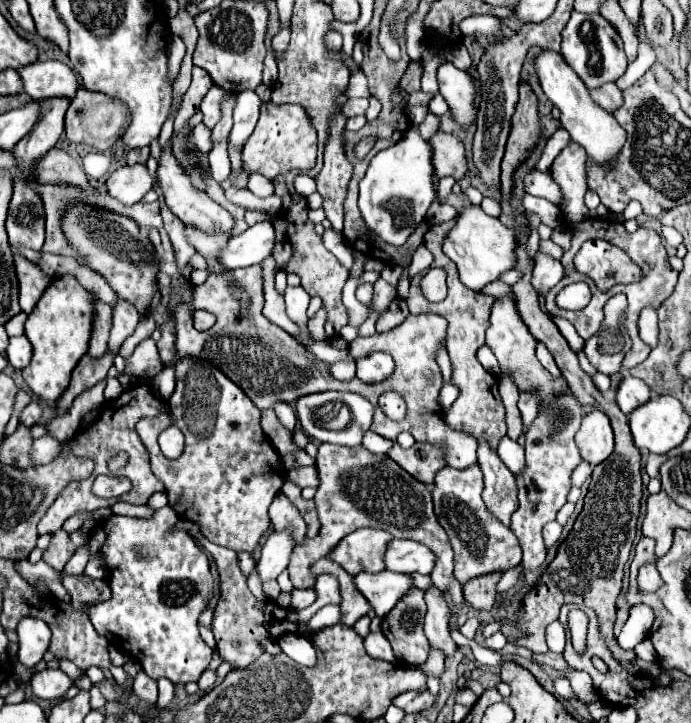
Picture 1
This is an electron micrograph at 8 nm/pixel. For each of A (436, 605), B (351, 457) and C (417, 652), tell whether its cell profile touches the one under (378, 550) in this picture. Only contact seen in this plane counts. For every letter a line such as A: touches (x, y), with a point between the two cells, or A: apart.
A: apart
B: touches (363, 527)
C: apart

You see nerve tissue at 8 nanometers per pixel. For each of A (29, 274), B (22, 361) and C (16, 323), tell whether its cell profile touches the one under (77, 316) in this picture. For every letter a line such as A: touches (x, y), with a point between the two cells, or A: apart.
A: touches (40, 297)
B: touches (32, 351)
C: touches (24, 324)

